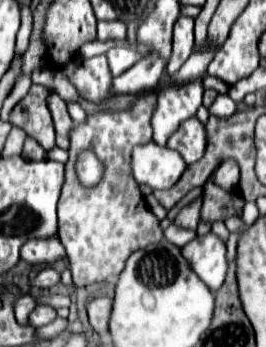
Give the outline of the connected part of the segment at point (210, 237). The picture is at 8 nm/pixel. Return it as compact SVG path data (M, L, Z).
M215 233L195 237L191 243L181 247L181 253L189 261L193 273L197 273L197 277L201 277L201 281L211 291L217 291L225 281L227 273L225 251L227 251L225 243Z

